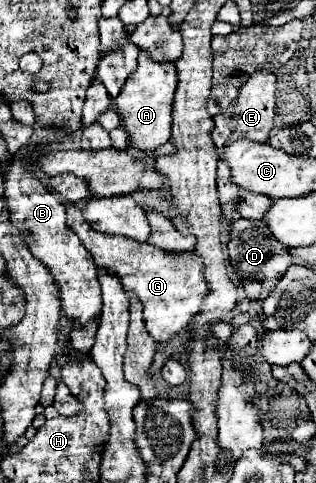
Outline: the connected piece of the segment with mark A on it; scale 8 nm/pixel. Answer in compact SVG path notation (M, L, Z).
M147 50L139 54L139 66L125 82L115 104L125 120L131 144L139 150L155 150L171 138L171 106L177 88L175 62L155 62Z

